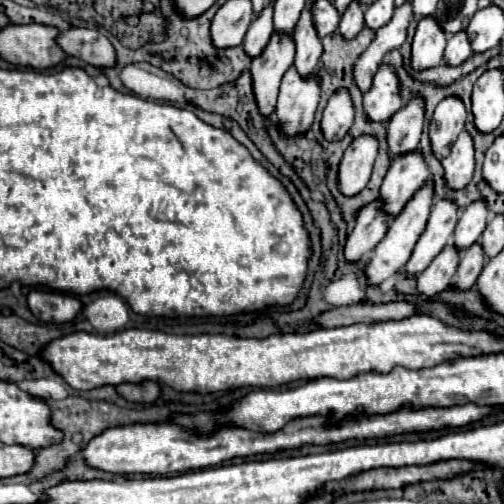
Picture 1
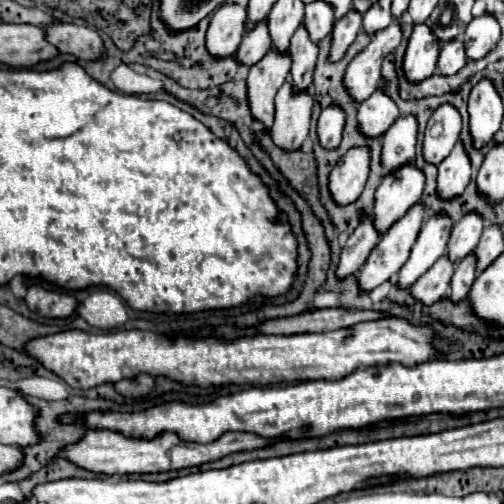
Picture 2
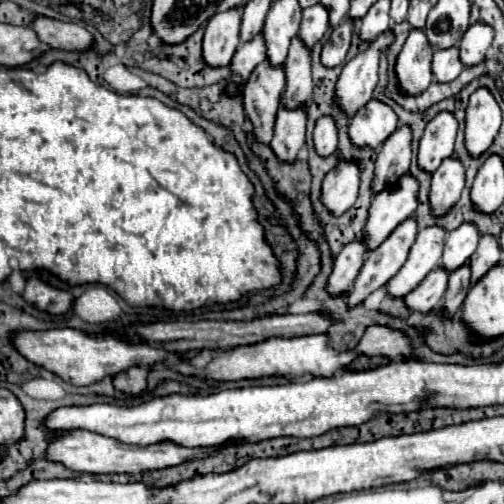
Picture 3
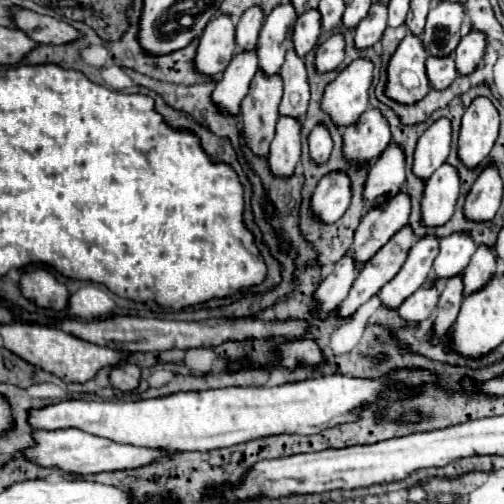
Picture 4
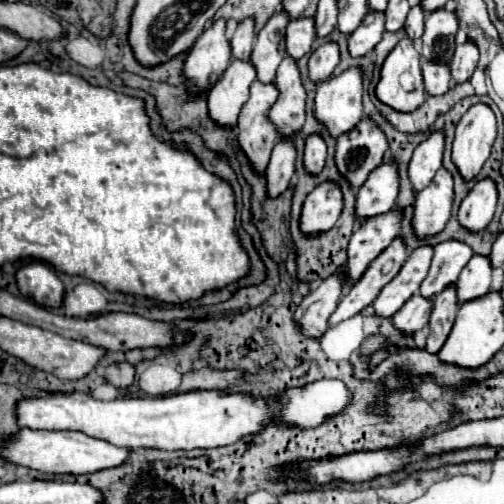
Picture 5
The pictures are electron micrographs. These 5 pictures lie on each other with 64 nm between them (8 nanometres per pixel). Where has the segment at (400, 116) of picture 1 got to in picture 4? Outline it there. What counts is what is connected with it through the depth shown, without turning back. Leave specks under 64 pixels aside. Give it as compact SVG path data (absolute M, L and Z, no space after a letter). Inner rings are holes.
M390 142L370 168L364 188L364 200L368 200L368 206L372 208L372 204L380 200L380 196L392 196L392 192L398 192L404 186L404 182L406 182L404 148L398 142Z

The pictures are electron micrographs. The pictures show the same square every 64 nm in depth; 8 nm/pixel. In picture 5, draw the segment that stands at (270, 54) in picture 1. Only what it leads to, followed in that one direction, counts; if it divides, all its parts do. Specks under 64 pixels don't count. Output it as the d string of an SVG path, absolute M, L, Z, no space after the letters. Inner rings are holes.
M254 80L250 86L250 98L242 106L240 118L238 118L238 142L240 148L246 152L254 168L260 168L260 172L266 170L272 144L276 142L276 126L268 118L268 110L278 100L278 88L274 82L264 84L260 80Z

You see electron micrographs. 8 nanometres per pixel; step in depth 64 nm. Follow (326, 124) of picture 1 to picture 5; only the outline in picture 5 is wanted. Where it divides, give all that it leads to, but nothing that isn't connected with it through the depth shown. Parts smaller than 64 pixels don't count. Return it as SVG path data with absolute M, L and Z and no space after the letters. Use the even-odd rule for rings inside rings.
M310 134L306 138L306 150L304 150L304 166L308 172L318 174L324 168L326 162L326 142L320 134Z

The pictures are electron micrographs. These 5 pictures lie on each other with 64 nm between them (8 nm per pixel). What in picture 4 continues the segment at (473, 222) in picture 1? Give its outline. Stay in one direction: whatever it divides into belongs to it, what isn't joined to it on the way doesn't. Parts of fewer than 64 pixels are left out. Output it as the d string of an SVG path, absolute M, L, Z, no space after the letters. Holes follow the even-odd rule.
M454 232L440 240L440 254L434 260L436 278L450 278L460 274L472 254L476 252L476 242L468 232Z

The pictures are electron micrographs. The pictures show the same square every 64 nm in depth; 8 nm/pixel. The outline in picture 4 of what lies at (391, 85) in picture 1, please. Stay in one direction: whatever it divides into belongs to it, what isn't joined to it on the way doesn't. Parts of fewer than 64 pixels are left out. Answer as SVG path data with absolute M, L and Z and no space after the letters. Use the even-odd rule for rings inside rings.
M368 108L358 122L342 128L344 156L356 166L376 160L380 152L390 144L392 134L386 118L378 108Z

